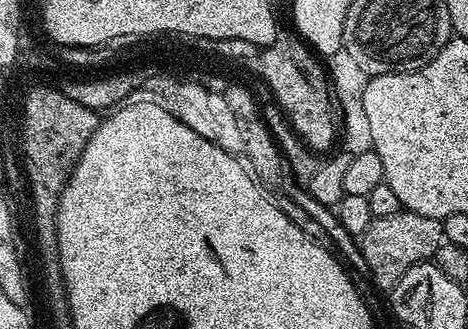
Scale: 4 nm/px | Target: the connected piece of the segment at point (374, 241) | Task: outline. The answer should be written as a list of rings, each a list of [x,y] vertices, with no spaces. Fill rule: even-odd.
[[[400,211],[396,215],[374,217],[372,223],[368,223],[368,231],[364,231],[360,238],[362,261],[366,264],[371,279],[383,291],[389,291],[404,275],[404,271],[429,262],[443,240],[442,222],[439,218],[405,211]]]

